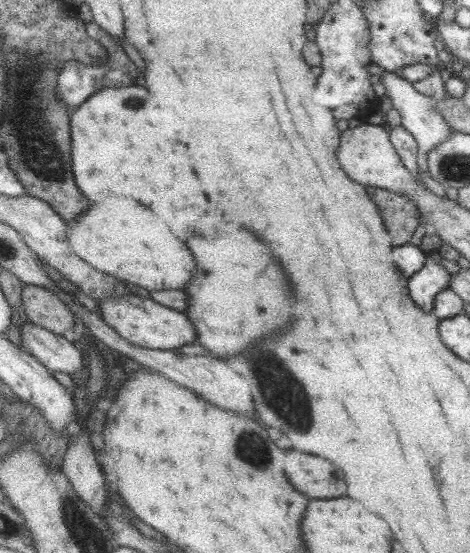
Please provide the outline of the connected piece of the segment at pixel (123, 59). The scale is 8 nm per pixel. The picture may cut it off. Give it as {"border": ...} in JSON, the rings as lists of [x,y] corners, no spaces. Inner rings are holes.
{"border":[[[87,22],[85,31],[88,37],[95,39],[103,48],[109,61],[105,64],[84,64],[77,60],[66,61],[58,70],[56,79],[56,91],[58,96],[64,101],[63,105],[67,105],[67,109],[71,111],[83,104],[92,93],[104,87],[116,88],[134,85],[137,71],[131,59],[127,57],[125,52],[117,41],[111,41],[111,37],[107,37],[95,22]]]}

